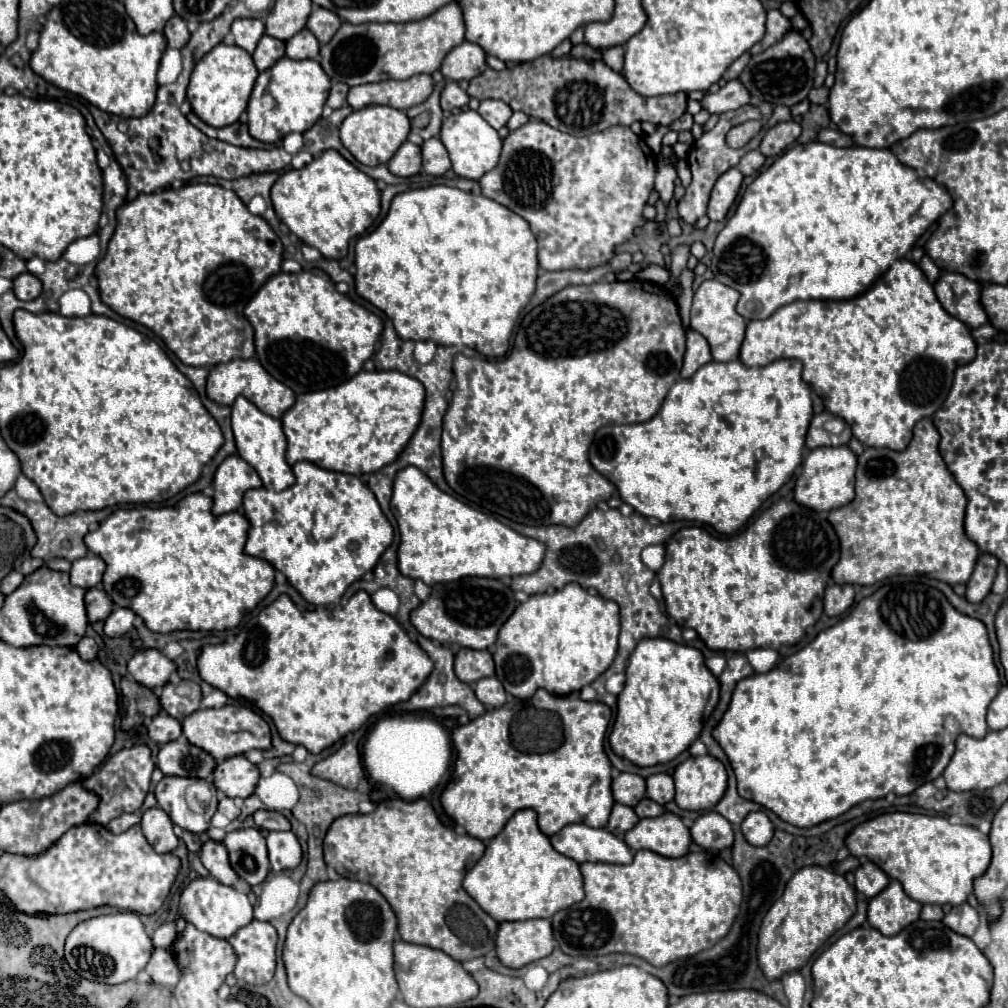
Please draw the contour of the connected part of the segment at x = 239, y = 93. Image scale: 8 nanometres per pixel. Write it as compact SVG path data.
M218 43L210 53L206 53L206 57L202 57L202 61L198 61L190 75L188 101L192 105L192 111L212 127L226 127L236 123L240 113L248 105L248 97L252 93L256 77L258 71L250 53L246 53L238 45Z

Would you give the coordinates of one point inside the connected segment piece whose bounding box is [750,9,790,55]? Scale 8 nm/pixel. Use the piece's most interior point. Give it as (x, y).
(776, 24)

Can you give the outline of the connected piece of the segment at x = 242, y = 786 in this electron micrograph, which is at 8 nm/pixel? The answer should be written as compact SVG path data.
M244 755L228 757L214 769L214 785L218 791L222 791L226 797L240 797L246 799L254 793L256 781L260 777L258 767L250 763Z

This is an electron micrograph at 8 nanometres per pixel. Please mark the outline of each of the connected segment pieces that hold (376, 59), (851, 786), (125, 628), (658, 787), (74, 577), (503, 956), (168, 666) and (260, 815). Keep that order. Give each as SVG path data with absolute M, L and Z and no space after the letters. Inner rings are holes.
M448 3L430 17L410 23L342 23L332 41L320 47L320 65L332 81L342 81L350 87L384 79L408 79L418 73L434 73L444 55L462 41L462 11L458 3Z
M902 583L902 591L898 591L894 585L884 585L870 597L862 599L844 619L840 619L836 625L824 629L818 633L818 637L802 647L798 653L786 657L778 667L774 667L768 673L754 673L742 681L738 681L734 689L734 697L718 721L718 725L712 731L712 737L718 741L718 745L724 749L730 767L738 781L738 793L746 797L748 801L760 803L766 809L774 811L782 821L796 825L796 827L814 827L822 821L834 819L842 813L846 813L850 807L862 803L864 799L882 799L888 793L896 795L908 795L922 783L934 781L938 775L942 775L944 767L948 765L952 753L954 753L954 741L956 733L944 731L944 719L948 715L956 717L960 723L960 731L982 739L988 733L986 725L986 711L990 701L996 697L1000 687L998 669L994 667L992 659L992 647L988 643L988 633L982 621L968 617L960 611L956 611L948 599L934 587L922 585L922 583Z
M114 607L110 617L104 621L104 635L106 637L120 637L132 629L134 623L134 611L124 607Z
M656 773L656 775L650 775L646 779L646 797L660 803L660 805L666 805L668 801L674 799L674 781L670 775L666 773Z
M86 555L82 559L72 561L72 569L70 569L70 583L82 589L92 589L98 587L102 581L102 573L104 573L104 561L96 555Z
M548 919L500 923L496 933L496 955L506 967L524 967L552 953L552 925Z
M146 649L128 661L128 671L140 685L154 689L168 683L170 673L176 671L176 663L164 657L158 649Z
M260 809L252 817L254 817L256 827L260 827L260 829L268 829L268 831L288 831L290 829L288 819L282 813L278 813L278 811Z

